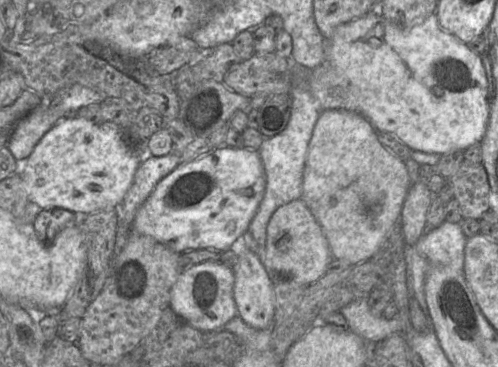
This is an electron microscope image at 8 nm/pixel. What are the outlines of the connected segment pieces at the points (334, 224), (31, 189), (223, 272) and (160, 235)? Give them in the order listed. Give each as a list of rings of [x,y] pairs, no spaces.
[[[322,110],[308,146],[301,199],[321,226],[335,259],[352,265],[370,260],[390,230],[398,225],[411,185],[406,166],[379,142],[376,129],[358,112]]]
[[[70,114],[59,120],[38,142],[18,170],[28,198],[42,209],[63,208],[78,217],[116,209],[130,189],[141,162],[141,150],[114,123],[93,123]]]
[[[220,261],[183,269],[171,290],[169,306],[180,318],[204,333],[224,329],[225,324],[238,314],[234,282],[233,269]]]
[[[220,147],[195,160],[180,163],[156,185],[148,199],[138,209],[133,232],[147,235],[177,253],[208,249],[229,250],[248,229],[266,189],[266,176],[258,151]]]

